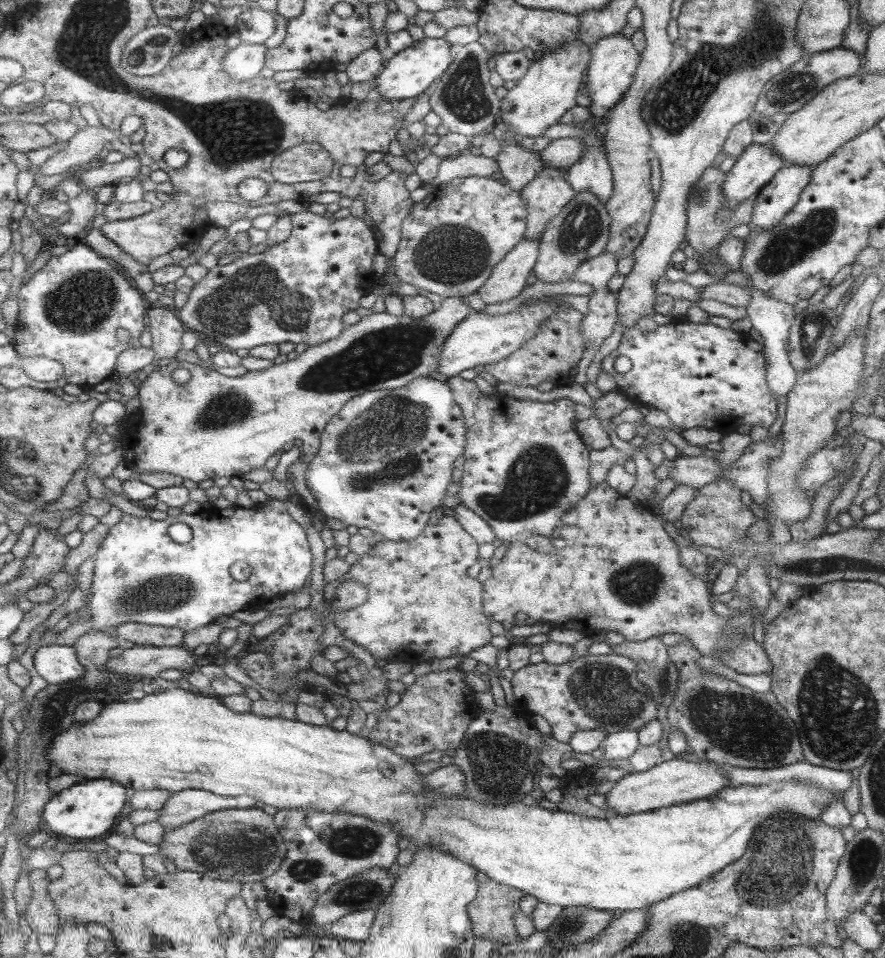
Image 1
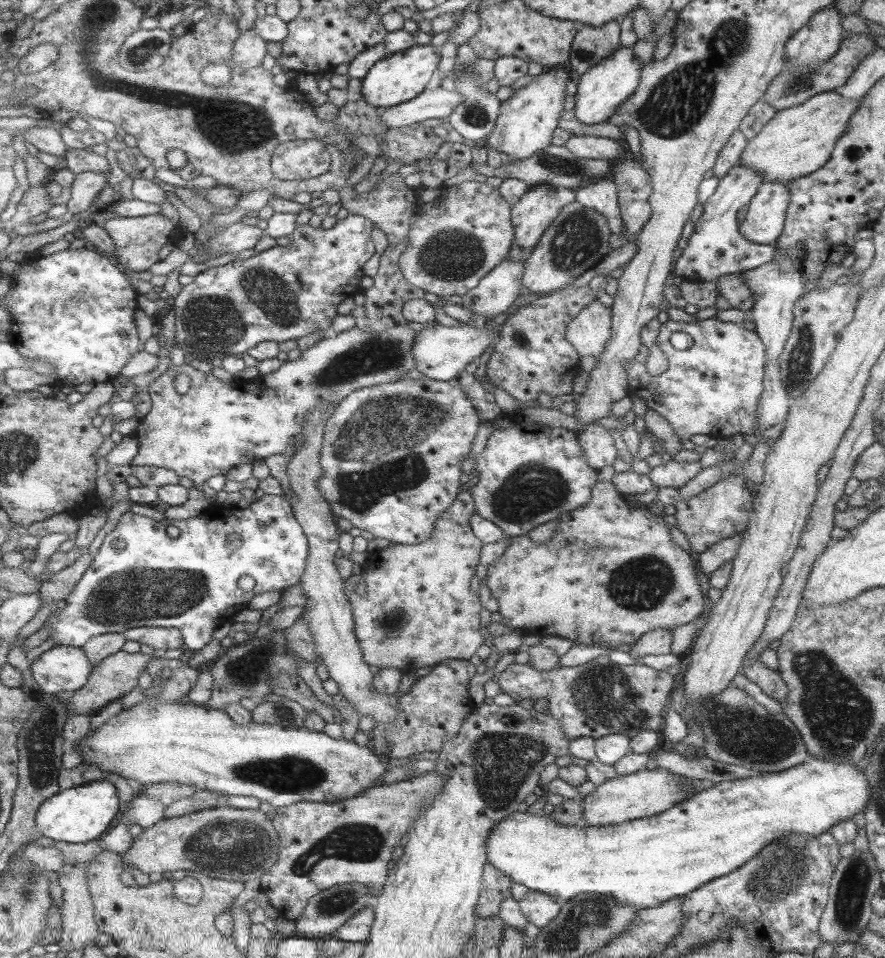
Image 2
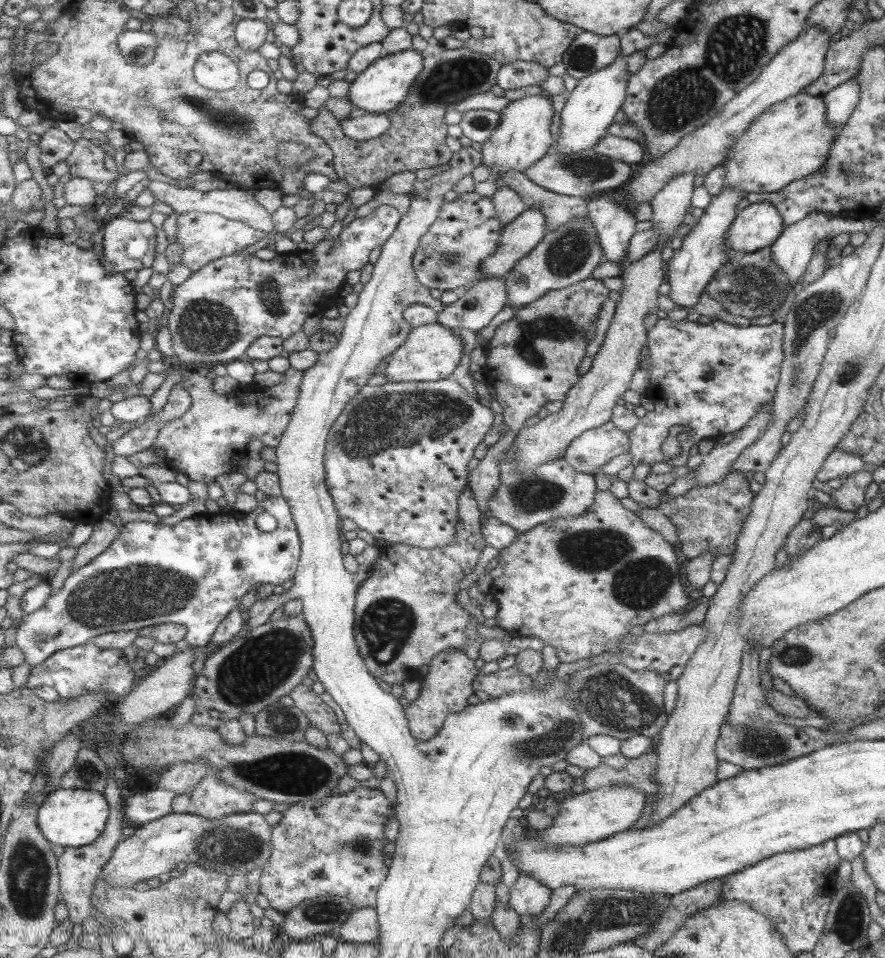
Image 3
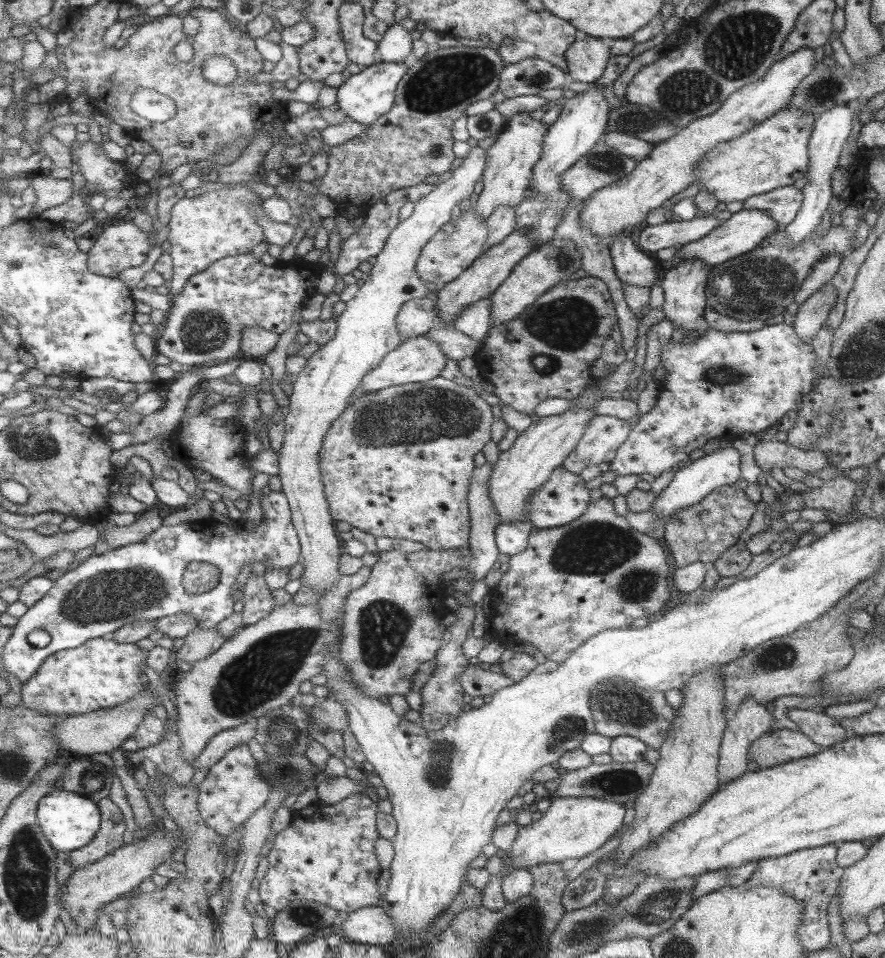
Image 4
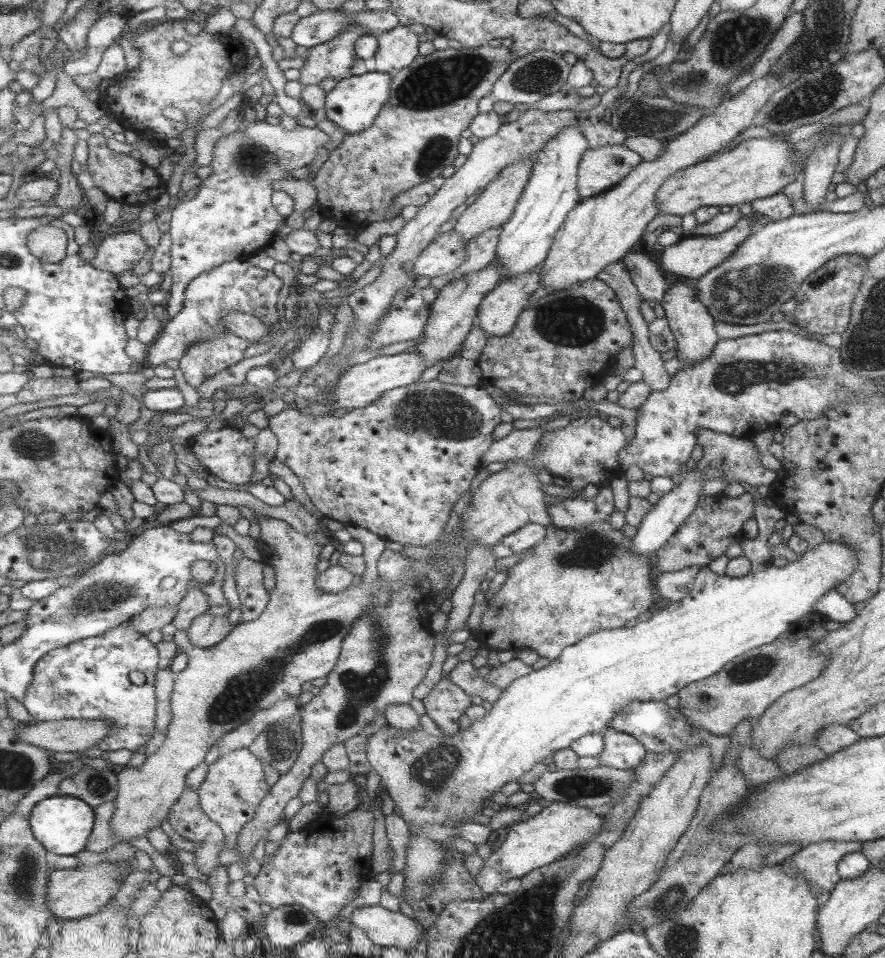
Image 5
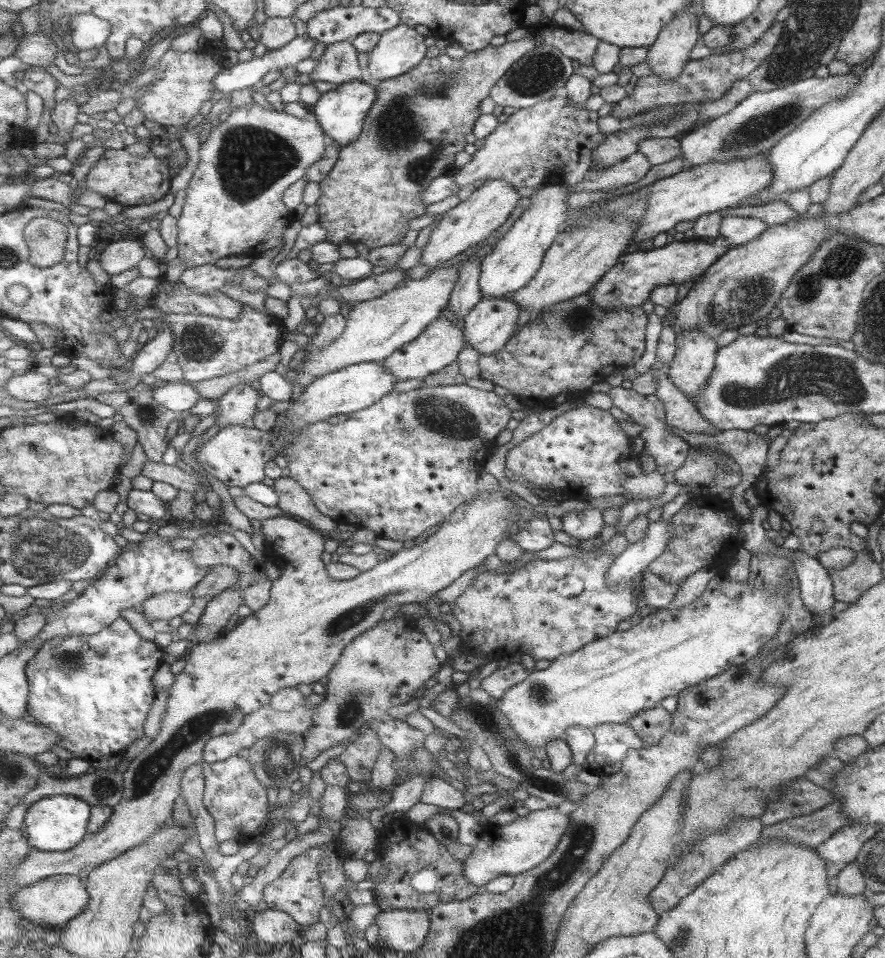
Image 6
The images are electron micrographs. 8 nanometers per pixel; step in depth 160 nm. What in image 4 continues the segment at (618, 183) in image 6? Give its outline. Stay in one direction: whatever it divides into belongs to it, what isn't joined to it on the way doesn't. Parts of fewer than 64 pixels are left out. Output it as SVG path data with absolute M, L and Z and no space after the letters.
M602 140L560 176L560 183L573 199L589 200L599 189L631 174L637 163Z

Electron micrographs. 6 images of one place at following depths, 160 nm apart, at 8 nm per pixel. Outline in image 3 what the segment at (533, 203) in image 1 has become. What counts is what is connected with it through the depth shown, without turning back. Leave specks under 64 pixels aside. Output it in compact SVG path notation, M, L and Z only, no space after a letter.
M527 207L502 229L499 248L482 264L482 279L506 277L516 264L529 256L548 233L546 214L541 207Z

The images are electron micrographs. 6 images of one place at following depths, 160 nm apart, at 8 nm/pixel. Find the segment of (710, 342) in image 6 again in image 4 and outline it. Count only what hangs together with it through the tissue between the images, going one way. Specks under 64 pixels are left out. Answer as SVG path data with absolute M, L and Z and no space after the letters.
M695 259L672 260L671 263L671 269L662 278L662 283L659 284L665 296L662 307L665 318L673 321L674 328L681 328L684 336L689 330L697 330L698 334L701 335L709 330L707 319L703 315L704 308L707 306L704 287L708 283L708 272L712 268L703 261Z

